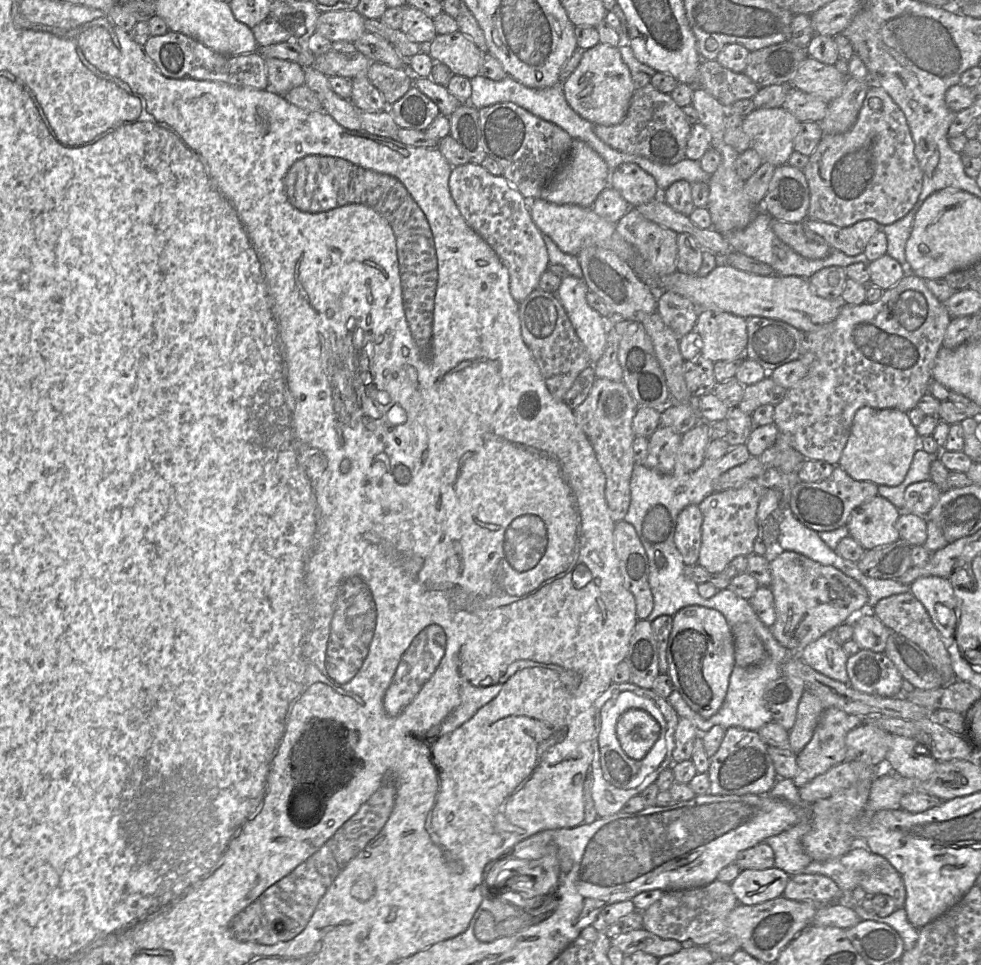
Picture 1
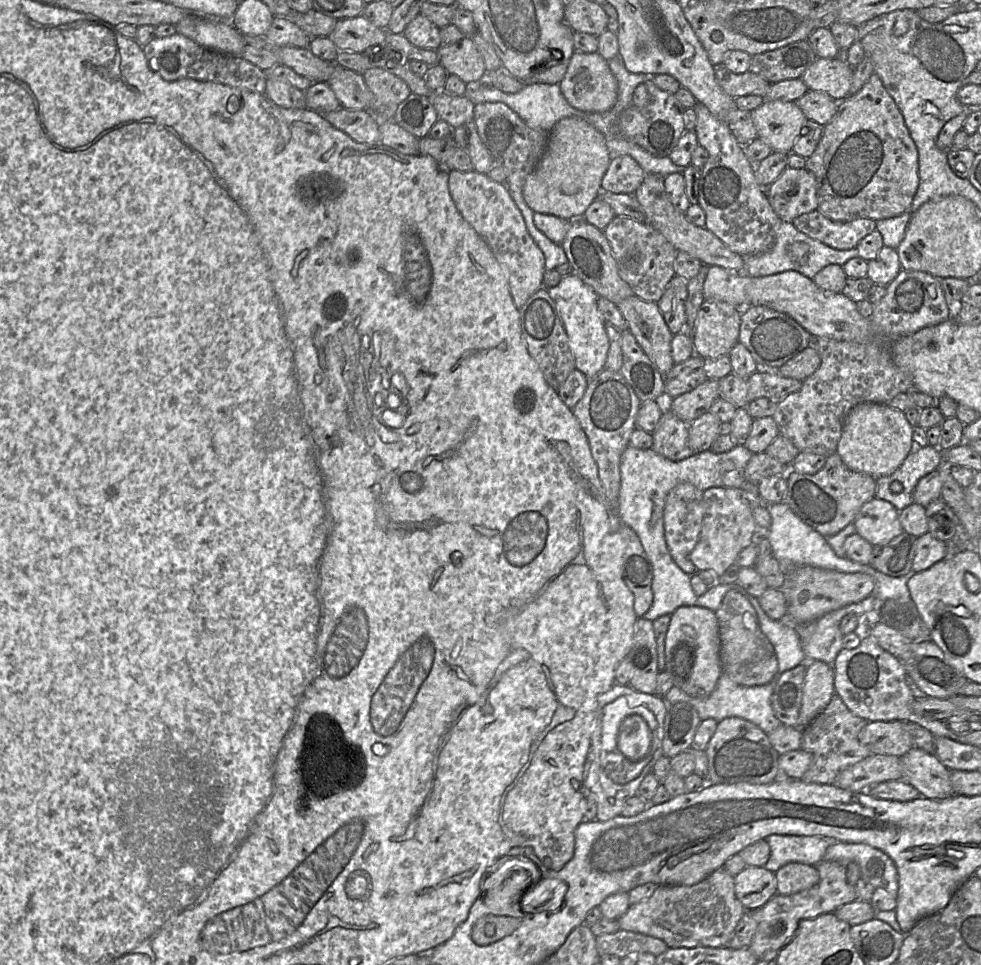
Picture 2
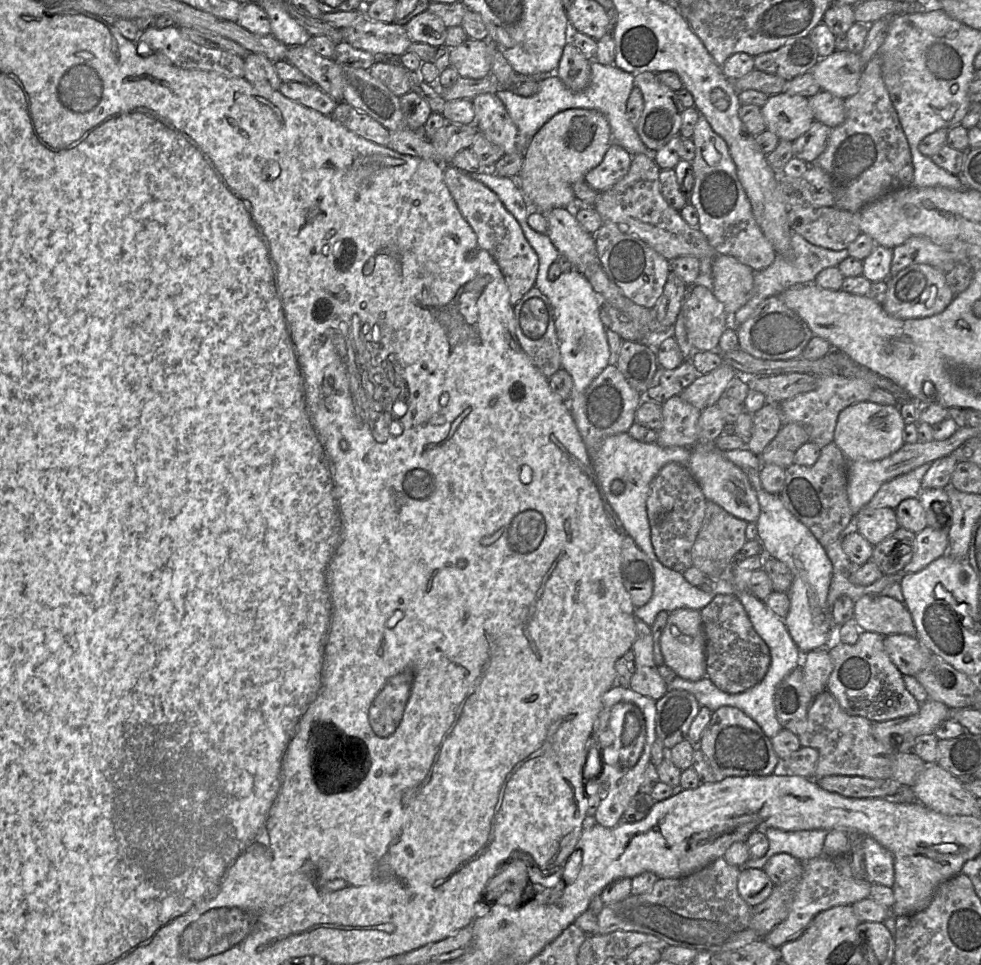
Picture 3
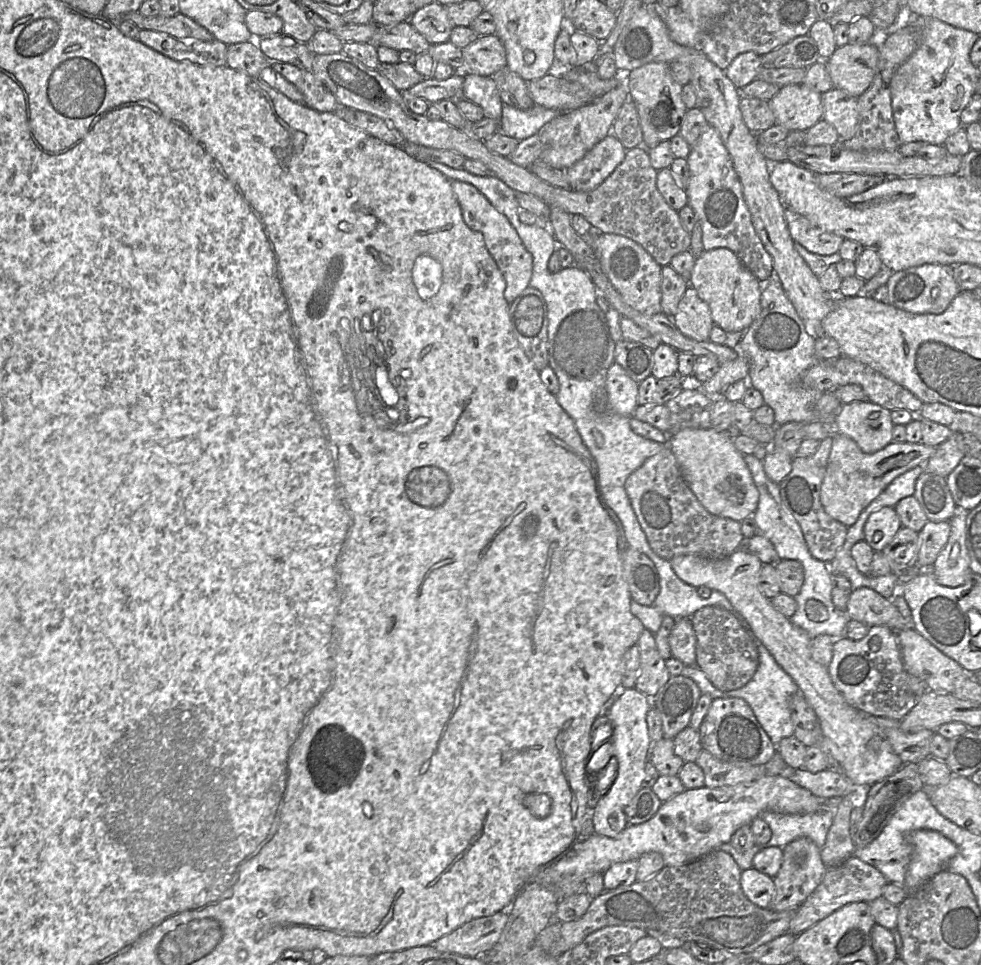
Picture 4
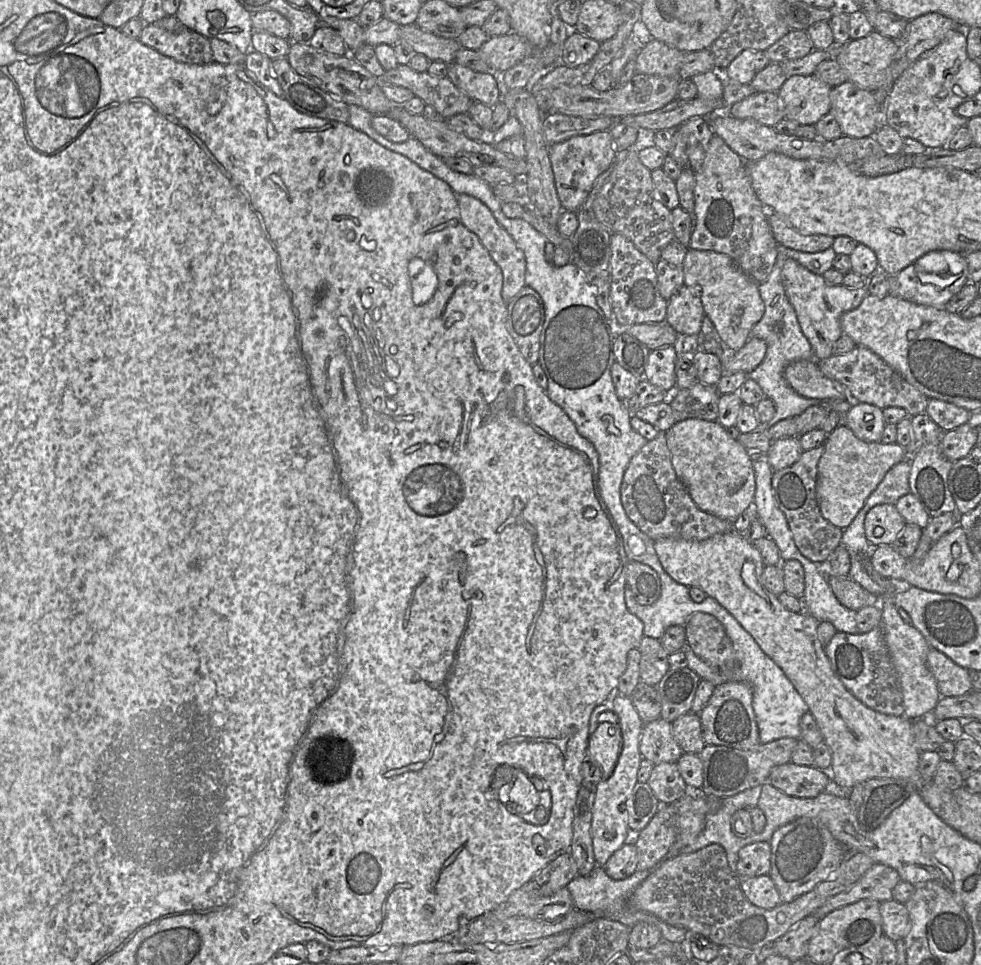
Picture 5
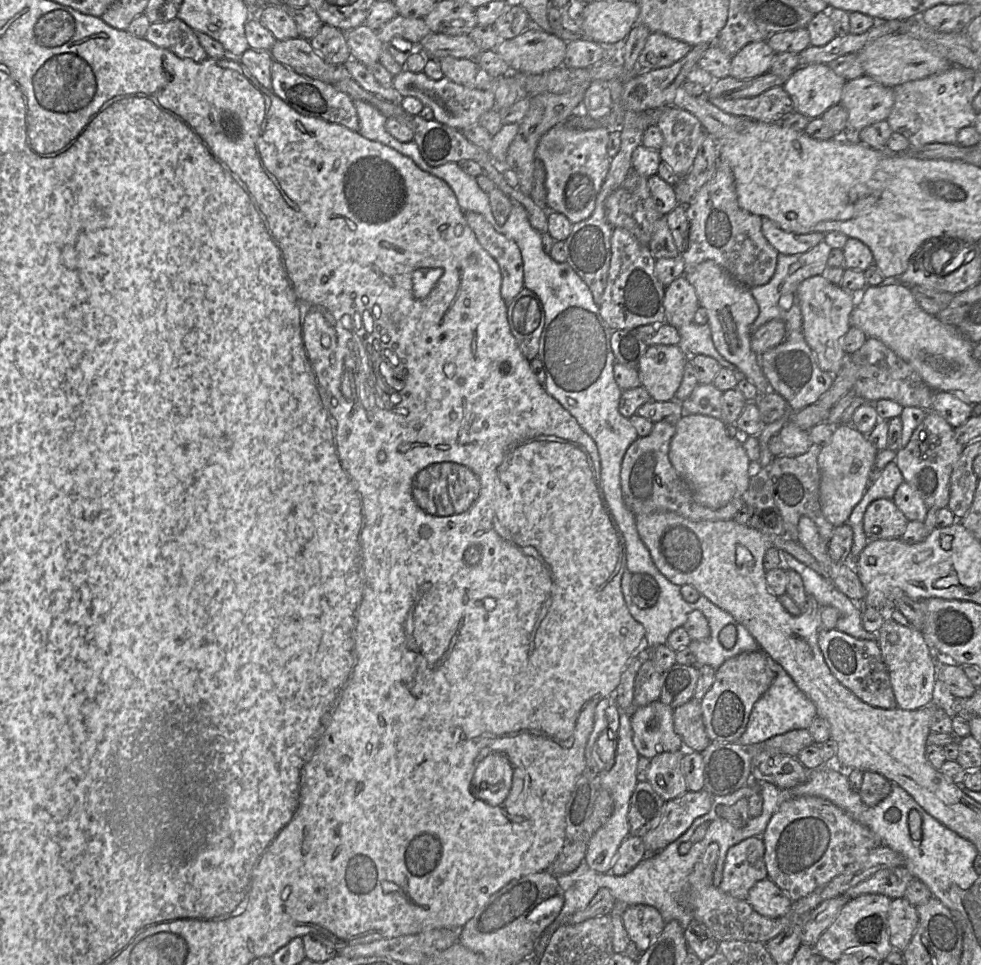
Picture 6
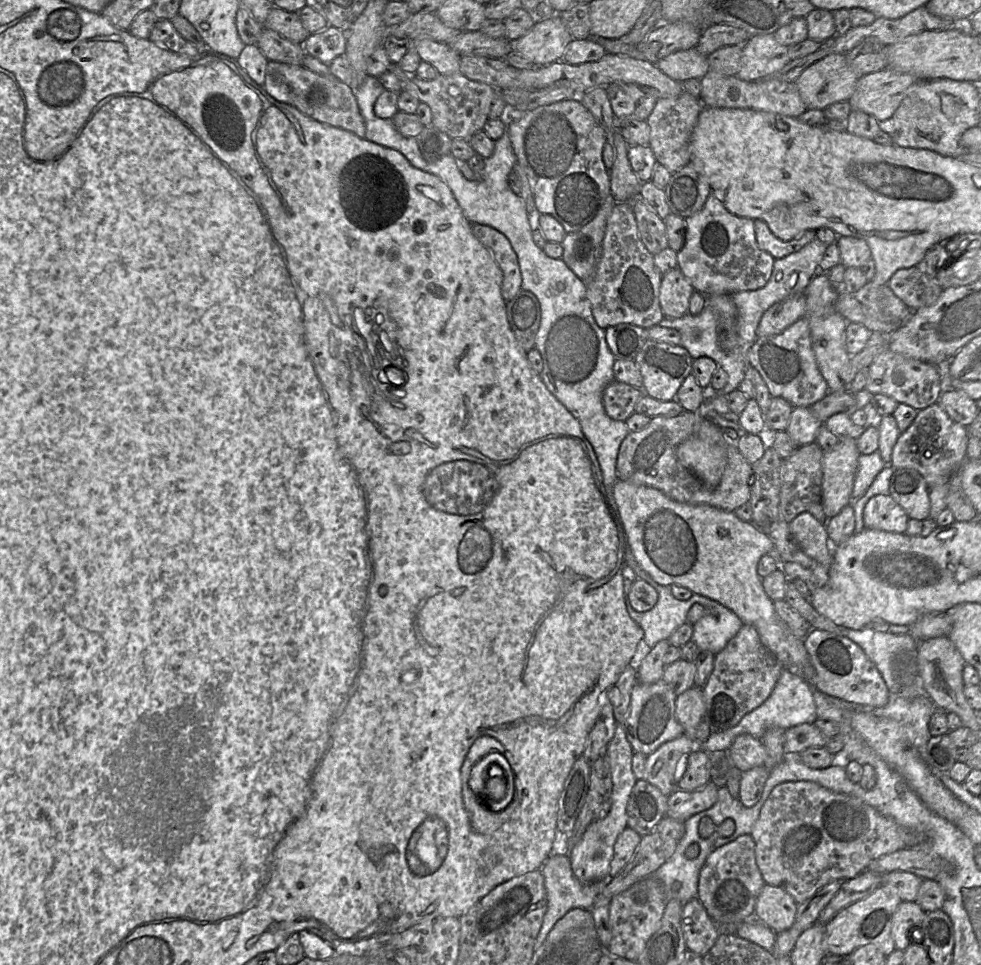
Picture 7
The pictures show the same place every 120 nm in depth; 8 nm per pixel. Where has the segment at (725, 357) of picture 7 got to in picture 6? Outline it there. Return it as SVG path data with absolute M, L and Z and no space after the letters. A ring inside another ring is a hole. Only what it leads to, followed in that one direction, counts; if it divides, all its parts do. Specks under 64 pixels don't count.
M821 241L802 254L778 254L776 269L770 281L764 285L750 288L759 306L759 314L750 326L750 338L760 326L773 319L784 322L786 337L792 333L802 332L802 315L797 288L805 279L824 273L825 269L828 267L827 260L831 250L832 248L825 241ZM693 321L688 325L678 328L678 332L680 335L678 346L687 353L688 357L699 354L710 356L714 358L721 367L732 370L738 381L743 379L737 367L724 359L716 350L708 323L699 325Z

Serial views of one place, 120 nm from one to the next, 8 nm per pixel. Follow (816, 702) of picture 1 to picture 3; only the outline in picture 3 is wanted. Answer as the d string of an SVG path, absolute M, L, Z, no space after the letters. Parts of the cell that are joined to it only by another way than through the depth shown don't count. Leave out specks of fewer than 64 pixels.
M821 648L804 654L801 668L805 685L815 698L826 690L828 679L833 670L833 661L828 648Z

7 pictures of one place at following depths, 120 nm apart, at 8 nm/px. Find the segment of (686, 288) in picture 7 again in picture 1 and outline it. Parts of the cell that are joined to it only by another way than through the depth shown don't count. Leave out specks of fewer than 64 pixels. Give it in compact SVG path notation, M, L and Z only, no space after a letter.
M701 308L694 330L700 336L701 355L712 362L745 355L747 324L743 317L719 309Z

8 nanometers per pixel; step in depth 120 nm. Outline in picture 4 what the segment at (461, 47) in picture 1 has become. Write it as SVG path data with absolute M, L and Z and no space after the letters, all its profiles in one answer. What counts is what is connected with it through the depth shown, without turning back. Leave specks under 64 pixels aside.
M495 34L478 36L462 53L465 61L462 72L491 77L507 66L505 47Z

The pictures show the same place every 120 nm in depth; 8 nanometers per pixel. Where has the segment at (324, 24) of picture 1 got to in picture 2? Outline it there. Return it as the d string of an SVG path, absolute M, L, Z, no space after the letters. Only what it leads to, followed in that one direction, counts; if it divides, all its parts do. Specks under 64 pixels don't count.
M363 15L340 19L328 35L338 50L364 53L366 49L385 45L387 29L382 29Z

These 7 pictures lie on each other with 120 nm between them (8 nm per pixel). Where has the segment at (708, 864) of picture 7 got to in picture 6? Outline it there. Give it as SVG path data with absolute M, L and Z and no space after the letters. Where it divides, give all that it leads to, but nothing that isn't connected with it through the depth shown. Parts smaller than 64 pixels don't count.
M753 836L731 846L726 854L720 890L746 900L749 890L768 876L764 853L761 836Z

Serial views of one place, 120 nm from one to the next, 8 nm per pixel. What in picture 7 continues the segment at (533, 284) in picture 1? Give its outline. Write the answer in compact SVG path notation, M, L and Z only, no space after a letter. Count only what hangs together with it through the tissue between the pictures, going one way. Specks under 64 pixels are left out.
M472 223L475 237L492 253L503 273L501 286L502 297L510 301L521 289L522 276L517 254L507 237L495 228Z

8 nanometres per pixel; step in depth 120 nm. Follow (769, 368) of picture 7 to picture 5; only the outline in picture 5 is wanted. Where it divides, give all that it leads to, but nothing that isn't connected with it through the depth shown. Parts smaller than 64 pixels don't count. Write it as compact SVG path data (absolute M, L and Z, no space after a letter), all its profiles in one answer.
M815 359L790 363L784 370L788 385L799 395L818 400L849 400L847 388L826 377Z

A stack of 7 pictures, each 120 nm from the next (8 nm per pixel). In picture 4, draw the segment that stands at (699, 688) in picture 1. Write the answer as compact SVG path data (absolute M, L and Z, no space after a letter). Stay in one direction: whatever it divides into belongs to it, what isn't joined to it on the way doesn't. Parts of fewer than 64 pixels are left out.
M690 618L676 619L668 641L672 657L685 666L696 665L696 636Z

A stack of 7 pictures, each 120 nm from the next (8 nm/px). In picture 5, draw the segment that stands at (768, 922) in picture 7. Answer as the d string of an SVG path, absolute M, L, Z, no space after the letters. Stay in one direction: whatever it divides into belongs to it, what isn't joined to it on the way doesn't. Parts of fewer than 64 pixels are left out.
M769 874L741 878L740 887L746 898L757 907L773 909L781 904L780 895Z

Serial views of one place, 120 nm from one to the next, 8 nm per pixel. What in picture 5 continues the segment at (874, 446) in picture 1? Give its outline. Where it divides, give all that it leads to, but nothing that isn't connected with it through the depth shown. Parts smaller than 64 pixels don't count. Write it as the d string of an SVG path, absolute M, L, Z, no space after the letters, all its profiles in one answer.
M853 402L846 415L846 426L866 442L880 442L885 424L883 409L872 404Z

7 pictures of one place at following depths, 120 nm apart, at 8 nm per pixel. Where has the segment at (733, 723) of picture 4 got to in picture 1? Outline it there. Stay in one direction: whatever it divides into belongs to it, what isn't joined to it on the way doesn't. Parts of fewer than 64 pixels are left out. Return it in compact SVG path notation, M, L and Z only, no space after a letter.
M739 727L725 730L719 749L710 758L707 774L710 780L709 793L716 795L767 794L779 779L768 753L768 745L757 731Z

